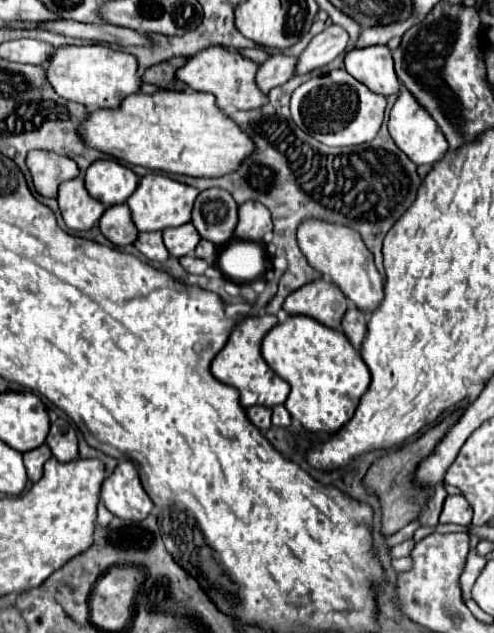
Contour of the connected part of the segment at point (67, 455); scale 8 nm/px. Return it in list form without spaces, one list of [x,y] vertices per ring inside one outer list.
[[[57,419],[55,423],[51,423],[51,431],[47,435],[47,445],[57,461],[61,461],[61,463],[73,461],[77,457],[75,427],[65,419]]]

